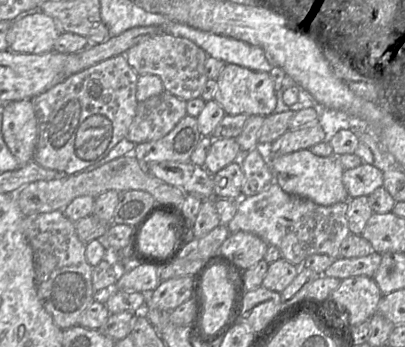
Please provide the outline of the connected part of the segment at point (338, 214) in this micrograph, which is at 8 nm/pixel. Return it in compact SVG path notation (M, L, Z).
M273 181L259 194L241 197L238 200L238 210L227 227L230 233L244 231L259 236L268 245L279 248L281 258L294 265L300 265L308 256L313 254L325 254L335 259L340 257L340 245L351 233L348 227L347 209L348 200L330 206L319 205L310 199L283 191L278 183Z

